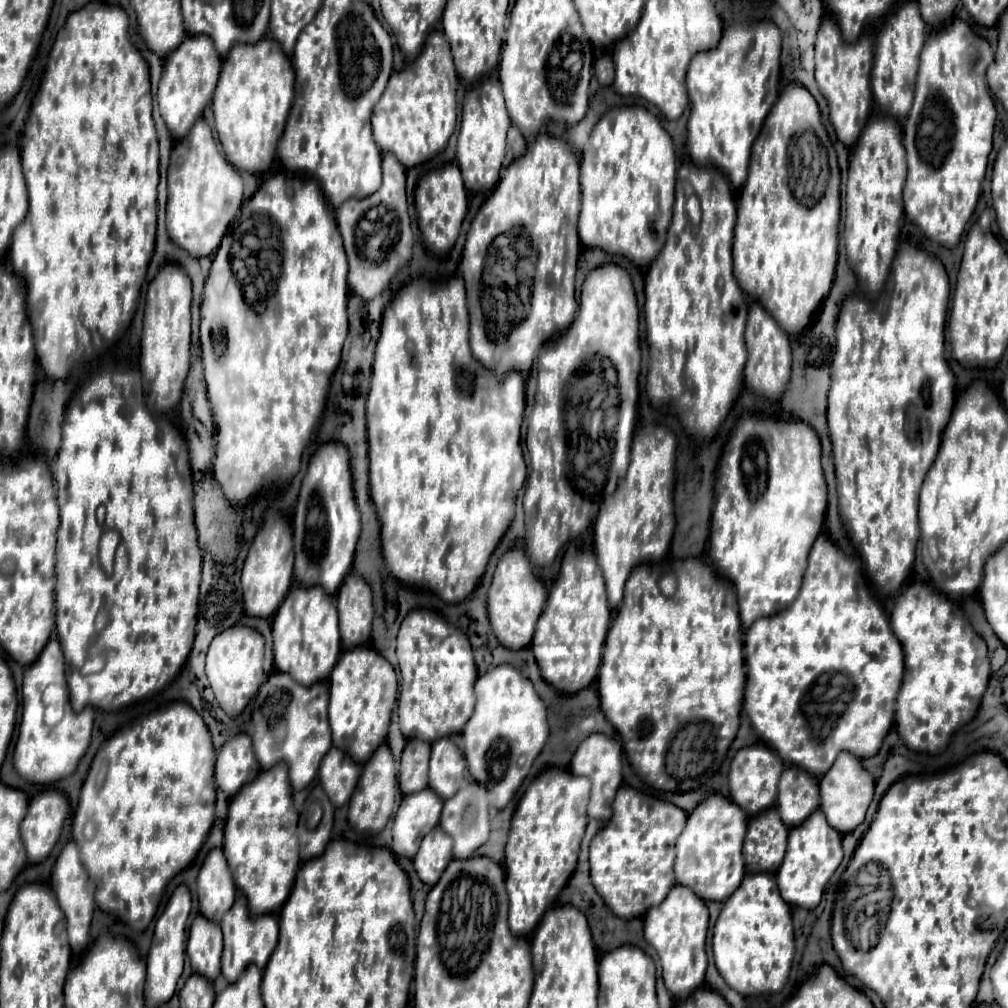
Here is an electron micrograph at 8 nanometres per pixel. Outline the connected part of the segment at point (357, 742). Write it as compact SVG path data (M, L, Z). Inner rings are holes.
M372 646L342 652L330 672L330 728L334 744L346 750L352 760L364 764L384 742L396 704L398 682L392 664Z

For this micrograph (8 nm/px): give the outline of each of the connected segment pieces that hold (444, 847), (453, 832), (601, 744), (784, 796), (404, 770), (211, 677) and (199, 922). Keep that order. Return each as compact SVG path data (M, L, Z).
M440 826L432 828L428 836L424 836L418 854L414 856L414 868L422 882L436 884L442 876L444 868L448 866L452 858L452 840L440 832Z
M470 782L456 796L444 800L444 810L440 818L442 830L454 840L454 856L470 858L478 846L482 846L490 836L490 806L488 806L488 790L482 784Z
M596 734L588 736L576 750L572 762L570 762L570 772L576 776L588 776L592 780L592 792L590 792L590 804L588 804L588 816L598 818L602 822L610 820L612 816L612 802L616 796L616 790L622 782L622 744L616 738Z
M788 766L780 776L778 812L788 828L802 824L820 806L818 778L802 768Z
M422 740L406 742L398 772L402 794L420 792L428 786L428 756L430 756L430 744L424 744Z
M234 624L228 630L222 630L220 636L216 636L216 640L212 640L206 656L206 676L216 700L230 716L238 716L246 708L246 704L256 696L260 684L266 680L262 664L264 636L256 628Z
M196 916L186 942L186 954L190 958L192 970L216 982L220 976L220 956L222 956L222 932L212 920Z

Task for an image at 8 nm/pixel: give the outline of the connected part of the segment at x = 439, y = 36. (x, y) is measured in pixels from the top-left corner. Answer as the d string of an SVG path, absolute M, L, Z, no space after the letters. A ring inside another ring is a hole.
M432 30L420 56L404 70L390 76L388 88L374 108L372 130L380 150L392 152L406 168L442 152L456 128L458 76L452 64L452 50L442 32Z

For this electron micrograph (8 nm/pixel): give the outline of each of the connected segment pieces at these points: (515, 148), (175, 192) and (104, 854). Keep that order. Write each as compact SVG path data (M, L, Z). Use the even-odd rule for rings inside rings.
M514 124L508 128L508 148L514 152L514 158L518 158L526 150L526 138Z
M200 118L188 140L176 140L168 166L168 204L166 228L170 238L192 256L210 256L220 246L220 240L238 212L244 196L244 180L240 172L222 156L214 142L212 130Z
M178 700L116 730L90 764L72 820L72 836L96 884L96 904L102 910L116 912L134 930L144 930L150 924L166 884L194 860L204 844L214 822L214 760L212 736L202 716L188 702Z

